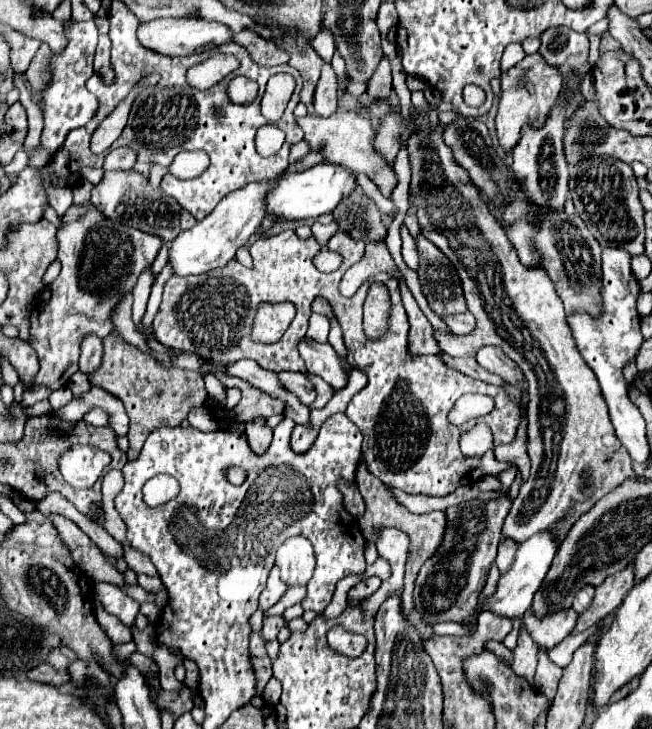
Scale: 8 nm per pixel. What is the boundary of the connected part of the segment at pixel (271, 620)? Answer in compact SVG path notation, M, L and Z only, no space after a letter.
M268 615L268 617L264 617L264 629L262 629L262 637L264 637L266 641L276 639L278 631L280 631L284 625L286 625L286 621L284 621L284 617L282 617L282 615Z

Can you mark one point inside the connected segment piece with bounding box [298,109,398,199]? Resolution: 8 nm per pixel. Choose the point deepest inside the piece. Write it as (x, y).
(347, 137)

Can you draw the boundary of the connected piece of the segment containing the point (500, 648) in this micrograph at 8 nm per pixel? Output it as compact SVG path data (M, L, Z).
M490 640L486 642L486 649L494 652L494 654L505 664L511 665L513 661L513 653L506 648L502 642Z

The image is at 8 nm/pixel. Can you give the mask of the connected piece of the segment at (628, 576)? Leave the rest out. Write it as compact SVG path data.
M626 567L626 571L620 571L618 575L610 575L602 585L596 587L594 601L584 613L580 613L572 635L580 633L580 631L586 631L590 625L594 625L594 623L602 621L606 615L614 613L622 605L626 593L632 587L634 587L632 567Z

